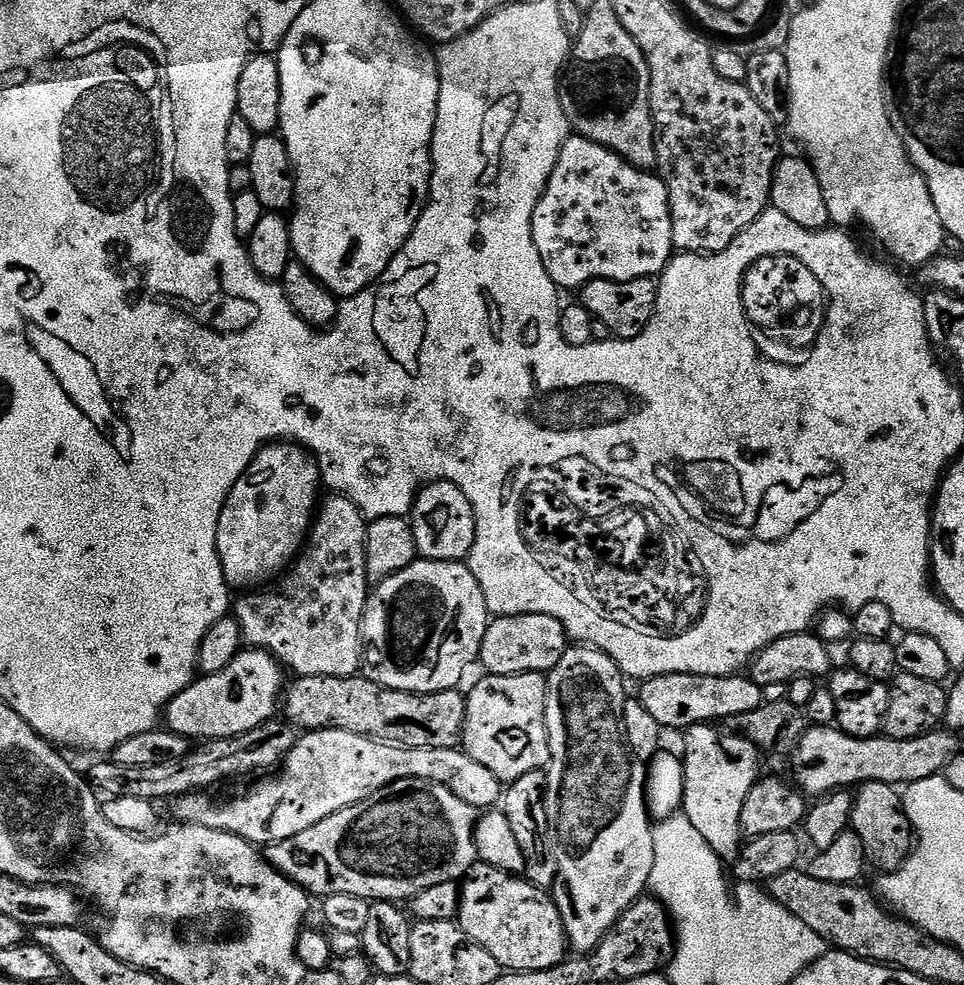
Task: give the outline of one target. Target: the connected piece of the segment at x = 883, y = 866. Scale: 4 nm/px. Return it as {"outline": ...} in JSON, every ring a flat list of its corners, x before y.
{"outline":[[862,784,857,792,860,793,850,809,850,828,862,838,865,861,880,874,898,871,914,847,912,823,904,809,903,795,891,784]]}

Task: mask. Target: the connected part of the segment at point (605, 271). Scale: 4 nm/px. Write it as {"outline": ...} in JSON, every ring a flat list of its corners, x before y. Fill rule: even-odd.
{"outline":[[579,134,569,135,568,140,562,146,558,154,558,162,550,174,550,182,538,202,538,206,532,215,532,237,534,246,538,246,538,254,542,258,542,266,546,266,548,277,556,284,557,289,573,288,579,290,591,280,646,280,656,278,668,267,668,261,674,255,672,246,672,207,668,197,668,188,664,185,663,179,655,171,635,168,629,164,624,157,612,152,606,146,602,146,593,140]]}

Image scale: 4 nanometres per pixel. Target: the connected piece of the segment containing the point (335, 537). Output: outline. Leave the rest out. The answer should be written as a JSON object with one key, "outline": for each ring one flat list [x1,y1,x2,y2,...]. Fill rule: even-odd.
{"outline":[[343,494,325,495,298,559,291,565,287,575,272,586,277,588,256,590,241,595,244,597,237,604,235,601,234,615,244,635,244,644,269,652,289,673,296,672,292,674,297,677,357,675,364,658,364,643,360,633,362,618,370,595,366,562,367,537,368,524,360,508,354,506,354,502,350,502]]}

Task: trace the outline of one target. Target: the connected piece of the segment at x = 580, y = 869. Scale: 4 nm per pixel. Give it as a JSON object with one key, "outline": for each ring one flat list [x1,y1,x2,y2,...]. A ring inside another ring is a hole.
{"outline":[[569,646,562,654,558,666,547,673,548,693,546,694,546,726,548,727,548,745,551,760,546,764,548,793,546,794,546,814,548,815,548,839,552,841,552,854,558,866,556,880,552,883,550,895,558,906,558,914,564,923,564,932,568,935,568,947,576,954,589,954,595,951,604,936,615,927,619,918,633,903,645,895,650,870,654,866,653,821,648,811,646,785,648,774,645,761,632,753,628,739,624,736,624,683,626,677,620,668,605,652,587,646]]}

